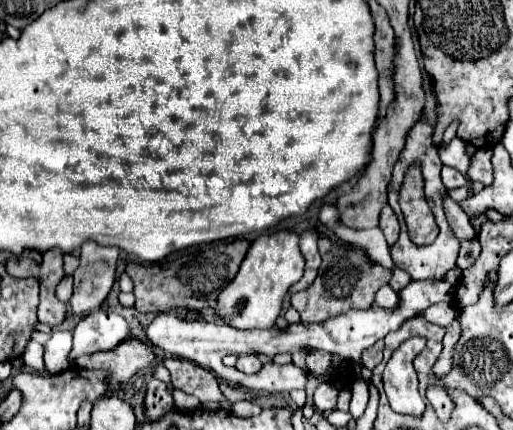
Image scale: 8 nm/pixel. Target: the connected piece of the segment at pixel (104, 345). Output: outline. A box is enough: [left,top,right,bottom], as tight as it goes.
[68,309,129,363]

